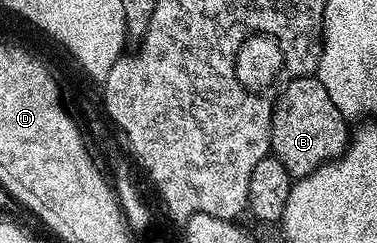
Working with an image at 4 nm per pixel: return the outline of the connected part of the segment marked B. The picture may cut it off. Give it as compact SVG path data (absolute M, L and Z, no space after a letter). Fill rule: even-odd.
M314 75L293 79L292 82L285 84L284 91L286 96L279 103L277 100L274 107L274 118L270 125L270 149L276 158L284 161L291 180L303 179L320 165L330 162L331 159L337 159L346 150L352 131L349 126L346 128L347 117L340 113L340 109L336 109L336 105L332 105L328 89L324 89L324 85L320 85L320 81Z

